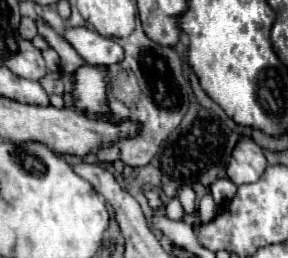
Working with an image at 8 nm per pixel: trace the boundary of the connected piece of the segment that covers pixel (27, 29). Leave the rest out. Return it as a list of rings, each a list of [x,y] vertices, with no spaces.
[[[22,17],[22,23],[20,23],[18,31],[20,31],[20,35],[22,35],[24,39],[32,41],[32,39],[36,37],[36,23],[34,23],[34,19],[30,19],[30,17]]]

